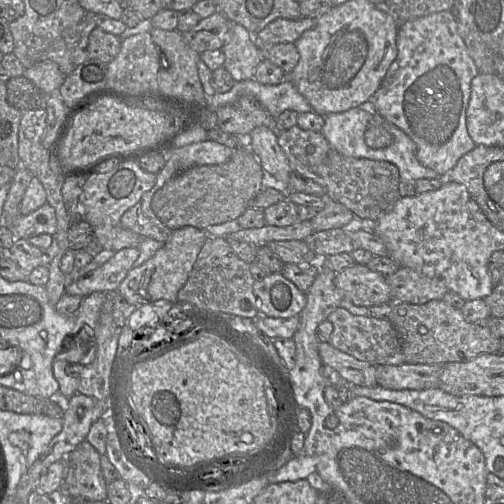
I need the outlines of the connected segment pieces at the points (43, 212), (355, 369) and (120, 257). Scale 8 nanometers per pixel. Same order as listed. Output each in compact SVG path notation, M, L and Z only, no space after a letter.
M46 202L28 215L19 215L10 228L16 238L29 239L40 234L54 235L57 231L55 209Z
M319 343L319 354L324 365L329 365L337 370L348 382L359 386L377 386L377 365L361 361L335 347L330 343Z
M138 247L121 249L100 267L75 281L69 281L65 292L81 297L97 291L116 292L138 256Z

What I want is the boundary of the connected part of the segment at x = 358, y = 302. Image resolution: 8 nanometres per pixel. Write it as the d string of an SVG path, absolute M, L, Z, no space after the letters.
M355 264L336 274L335 285L344 297L356 306L371 308L392 302L387 277Z

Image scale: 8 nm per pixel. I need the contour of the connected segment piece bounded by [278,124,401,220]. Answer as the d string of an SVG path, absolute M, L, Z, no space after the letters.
M297 124L278 131L278 144L284 151L292 172L324 187L326 199L344 205L358 220L378 220L389 213L399 198L401 182L396 165L387 161L347 157L330 146L322 132L304 130Z

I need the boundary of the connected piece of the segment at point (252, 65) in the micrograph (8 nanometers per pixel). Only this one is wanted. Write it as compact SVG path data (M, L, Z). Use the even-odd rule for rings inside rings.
M230 22L226 41L221 48L225 55L224 67L235 82L254 78L262 54L256 38L242 25Z

